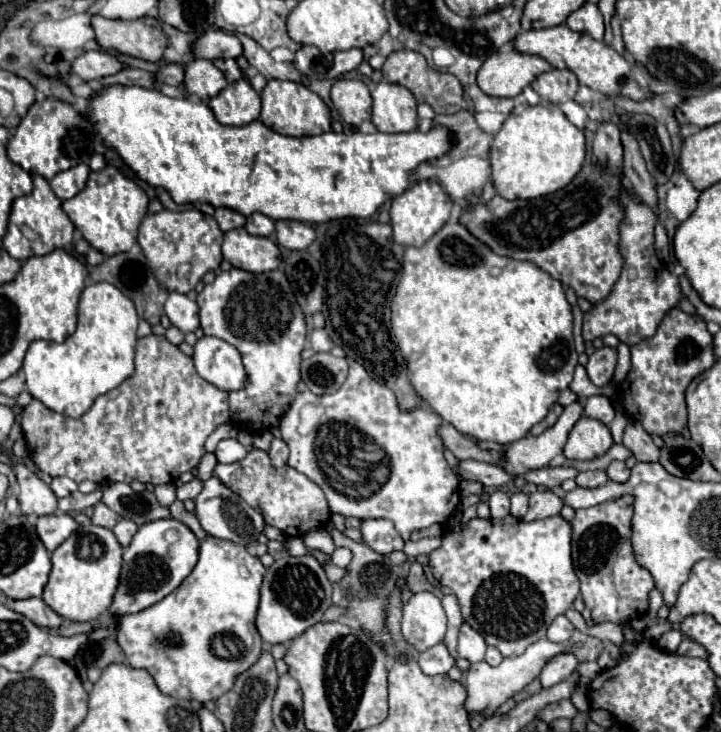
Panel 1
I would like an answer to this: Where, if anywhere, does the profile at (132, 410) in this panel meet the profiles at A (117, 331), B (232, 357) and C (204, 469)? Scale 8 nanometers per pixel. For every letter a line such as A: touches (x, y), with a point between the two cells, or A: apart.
A: touches (97, 397)
B: touches (205, 379)
C: touches (200, 458)

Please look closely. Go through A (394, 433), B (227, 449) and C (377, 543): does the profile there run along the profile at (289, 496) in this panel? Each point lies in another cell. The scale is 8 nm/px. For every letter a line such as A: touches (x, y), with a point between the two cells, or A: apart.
A: touches (314, 483)
B: touches (234, 461)
C: apart

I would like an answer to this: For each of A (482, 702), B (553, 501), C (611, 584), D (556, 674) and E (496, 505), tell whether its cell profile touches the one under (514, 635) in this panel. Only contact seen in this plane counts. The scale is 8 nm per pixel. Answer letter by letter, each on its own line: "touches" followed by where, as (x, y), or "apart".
A: touches (525, 649)
B: touches (540, 518)
C: touches (572, 560)
D: apart
E: touches (499, 518)

